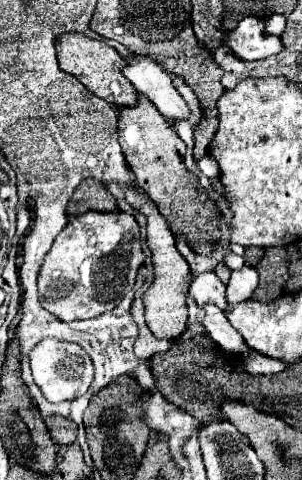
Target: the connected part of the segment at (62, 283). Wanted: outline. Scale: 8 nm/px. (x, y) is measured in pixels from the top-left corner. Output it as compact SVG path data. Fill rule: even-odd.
M91 211L91 213L75 215L69 219L65 229L57 235L41 267L41 275L39 275L41 305L53 315L57 315L61 321L97 317L105 311L111 311L115 305L119 305L121 297L135 287L135 279L143 263L145 263L145 253L141 249L139 223L133 215L123 211L111 211L111 213Z

